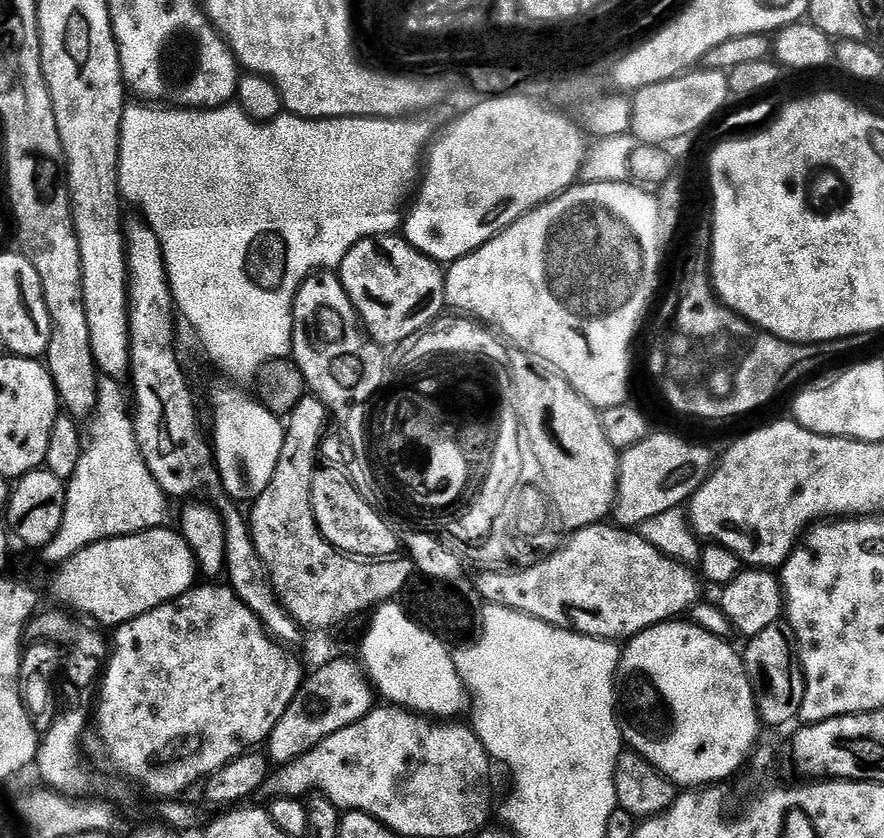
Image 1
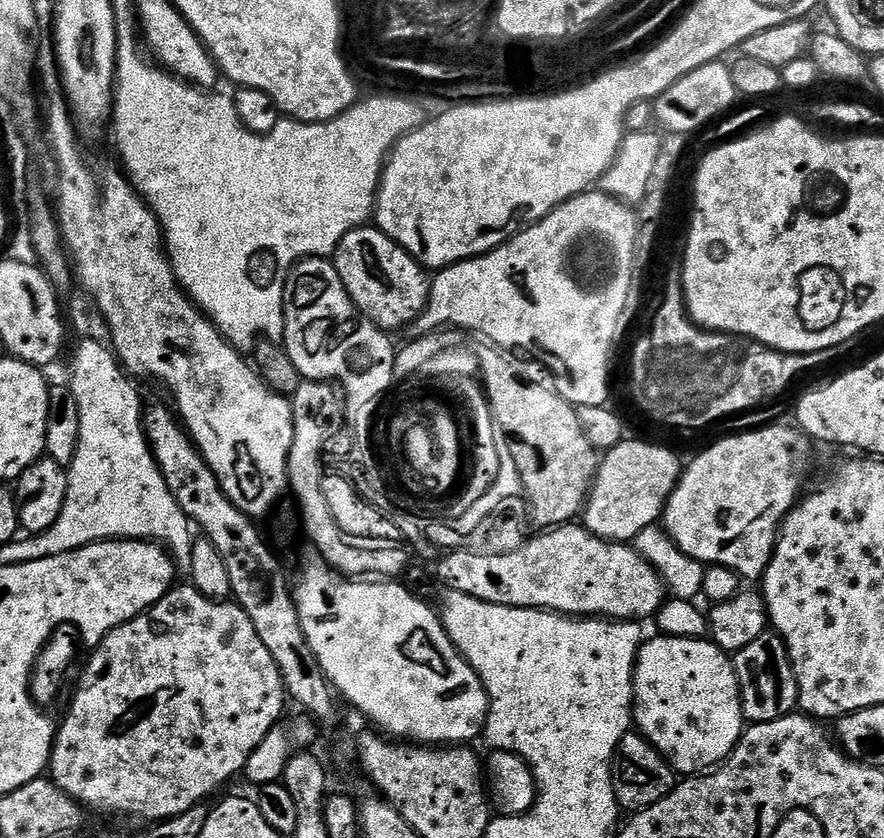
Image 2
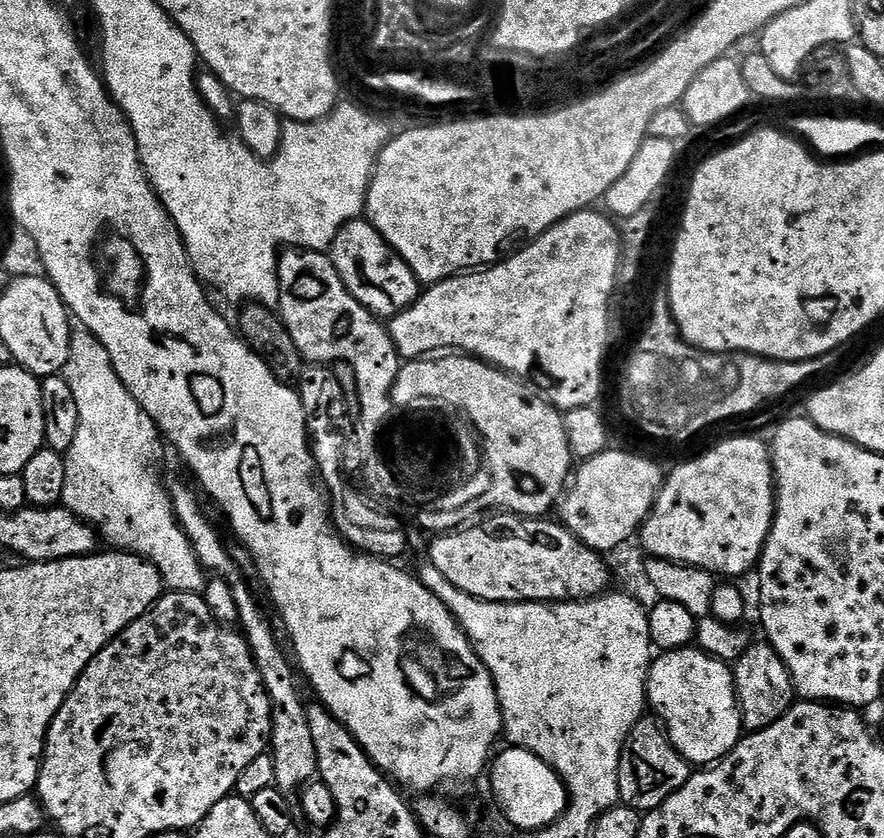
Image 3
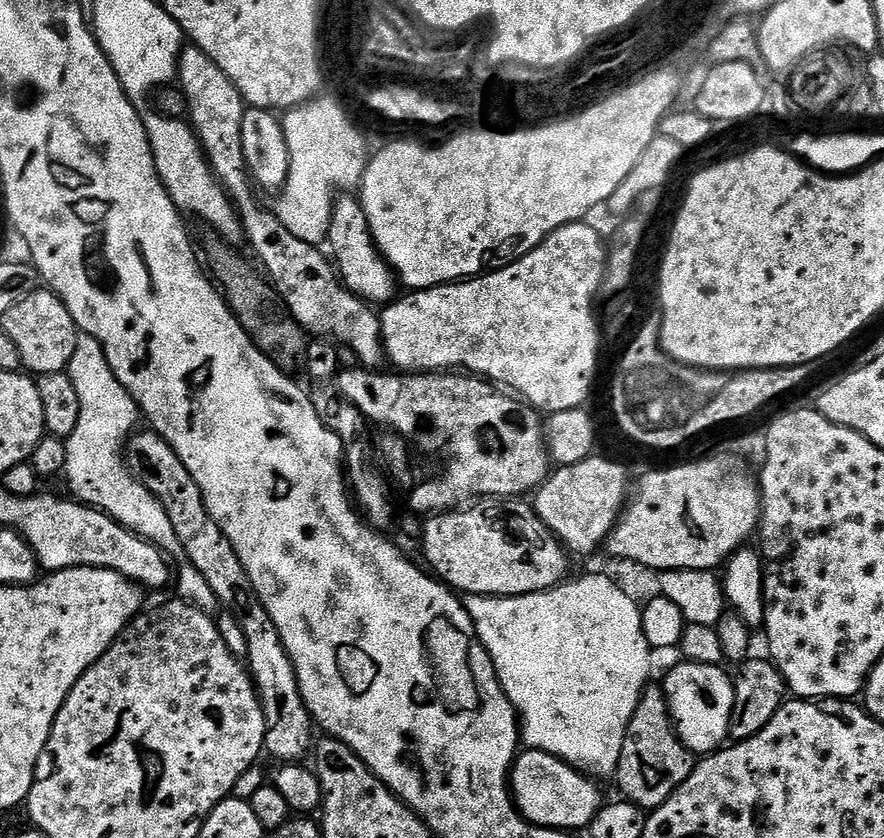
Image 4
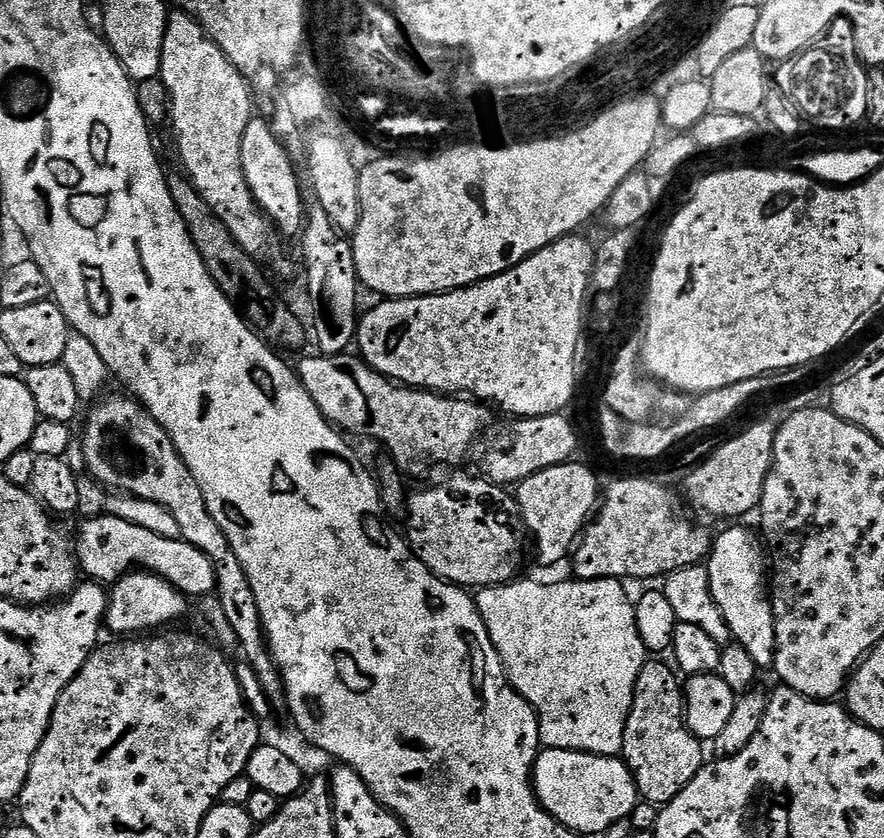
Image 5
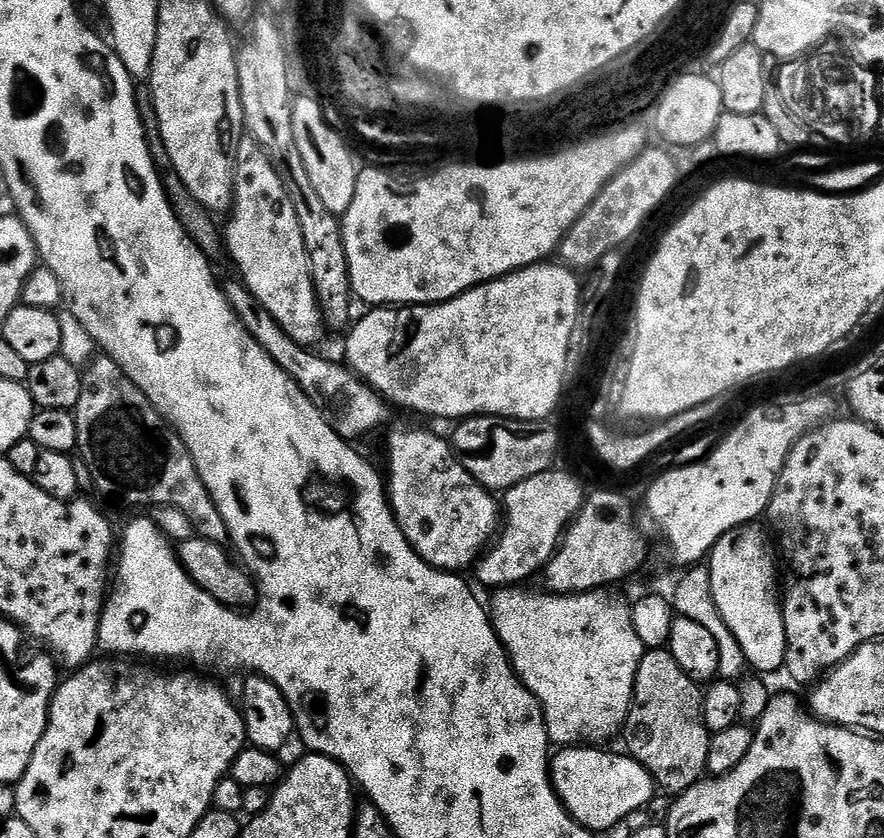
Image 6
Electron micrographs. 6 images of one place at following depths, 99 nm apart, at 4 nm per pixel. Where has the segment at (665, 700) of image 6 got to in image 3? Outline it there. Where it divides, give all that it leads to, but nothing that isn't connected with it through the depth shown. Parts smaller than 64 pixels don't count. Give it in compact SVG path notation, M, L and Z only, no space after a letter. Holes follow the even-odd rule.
M641 718L630 730L622 746L618 762L618 790L625 805L635 808L641 814L653 812L659 804L666 802L686 783L694 771L693 765L668 741L659 719Z

